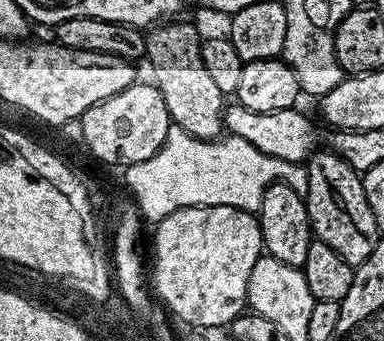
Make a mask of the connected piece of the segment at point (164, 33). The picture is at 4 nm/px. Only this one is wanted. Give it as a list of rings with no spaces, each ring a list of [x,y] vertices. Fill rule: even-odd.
[[[161,22],[148,29],[144,59],[149,60],[149,68],[153,71],[152,83],[156,84],[159,94],[163,94],[167,114],[174,125],[196,139],[216,141],[223,132],[226,97],[219,86],[215,86],[207,66],[203,66],[203,36],[197,33],[196,26],[173,23],[177,22]]]

